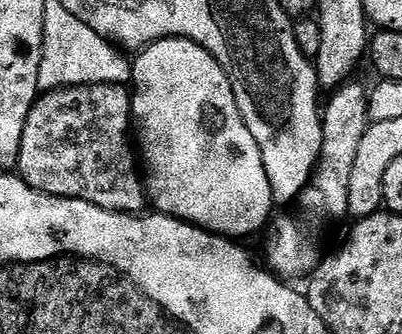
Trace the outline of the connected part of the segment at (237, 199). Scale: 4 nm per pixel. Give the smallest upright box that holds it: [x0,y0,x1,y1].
[132,38,274,241]

